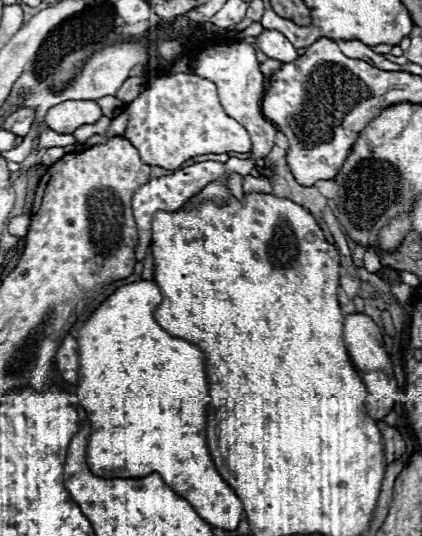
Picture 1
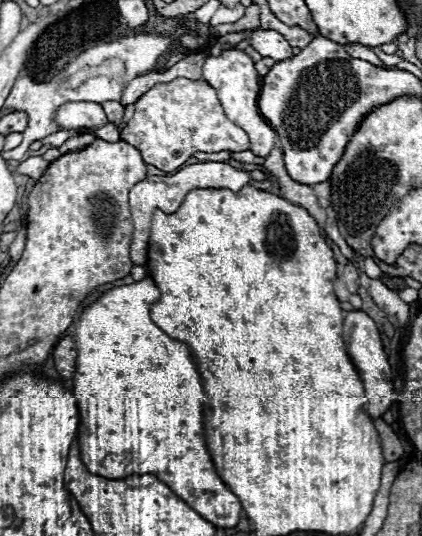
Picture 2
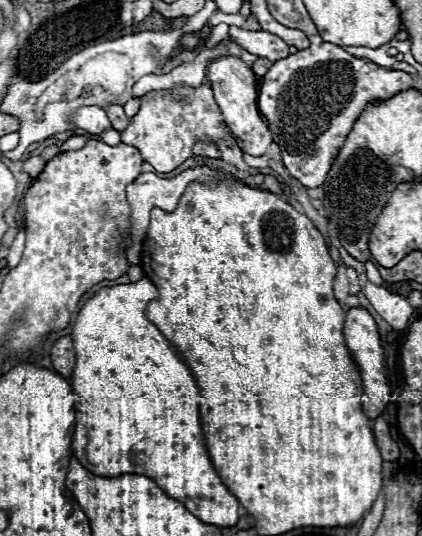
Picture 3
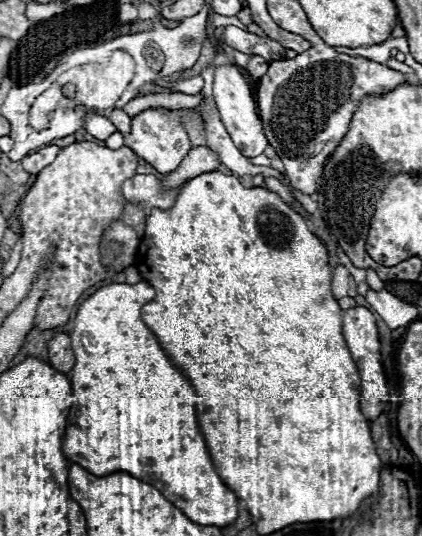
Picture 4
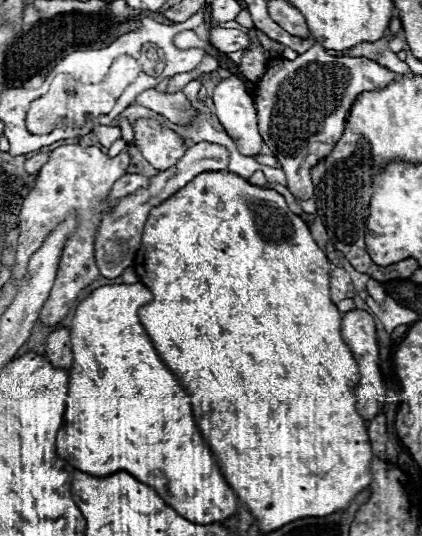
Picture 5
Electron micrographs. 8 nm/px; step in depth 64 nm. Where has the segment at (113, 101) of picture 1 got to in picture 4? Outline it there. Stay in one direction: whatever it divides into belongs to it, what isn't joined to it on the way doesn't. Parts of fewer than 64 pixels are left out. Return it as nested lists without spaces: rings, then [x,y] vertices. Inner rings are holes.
[[[112,110],[110,120],[112,120],[112,124],[118,128],[118,132],[122,132],[124,136],[130,134],[130,120],[132,120],[132,118],[130,118],[124,110]]]

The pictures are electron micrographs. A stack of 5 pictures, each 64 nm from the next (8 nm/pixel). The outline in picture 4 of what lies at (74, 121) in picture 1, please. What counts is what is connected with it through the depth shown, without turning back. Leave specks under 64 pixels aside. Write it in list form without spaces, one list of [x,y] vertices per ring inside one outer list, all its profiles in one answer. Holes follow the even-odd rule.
[[[92,112],[86,114],[84,128],[86,128],[86,132],[90,132],[96,140],[102,140],[102,142],[106,142],[114,132],[118,132],[116,126],[114,126],[108,118],[98,116],[98,114],[92,114]]]

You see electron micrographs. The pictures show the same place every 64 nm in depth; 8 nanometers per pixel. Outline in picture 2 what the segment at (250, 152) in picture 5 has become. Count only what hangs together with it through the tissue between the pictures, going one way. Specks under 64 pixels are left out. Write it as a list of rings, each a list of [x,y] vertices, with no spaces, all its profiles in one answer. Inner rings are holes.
[[[226,50],[220,56],[208,56],[206,58],[202,76],[204,76],[204,80],[208,80],[216,88],[218,100],[220,100],[228,120],[232,120],[236,126],[240,126],[248,134],[250,150],[256,156],[268,156],[272,146],[274,146],[276,132],[266,124],[266,120],[260,114],[260,108],[258,108],[260,74],[256,72],[254,62],[242,50]]]

